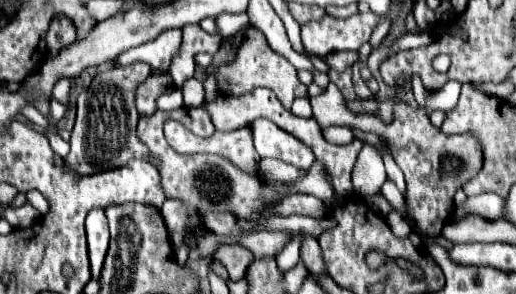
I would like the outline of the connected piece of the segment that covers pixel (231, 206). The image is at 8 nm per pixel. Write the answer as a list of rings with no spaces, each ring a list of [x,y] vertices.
[[[155,111],[153,115],[149,117],[139,117],[139,123],[137,123],[137,137],[141,143],[145,143],[149,147],[149,151],[153,153],[153,157],[157,157],[161,161],[161,183],[163,183],[163,189],[165,189],[165,197],[167,199],[179,199],[183,203],[187,203],[187,207],[191,211],[197,211],[197,217],[193,219],[193,225],[195,227],[201,227],[201,219],[199,219],[199,211],[229,211],[233,213],[235,217],[241,217],[241,219],[247,219],[251,213],[261,213],[265,207],[271,207],[271,205],[265,205],[261,201],[261,187],[265,185],[257,175],[255,177],[249,177],[249,175],[243,175],[241,169],[233,169],[233,165],[229,165],[229,161],[225,161],[225,157],[217,157],[217,155],[207,155],[207,153],[197,153],[197,155],[181,155],[177,151],[173,151],[163,135],[163,123],[167,119],[177,119],[177,111]]]

